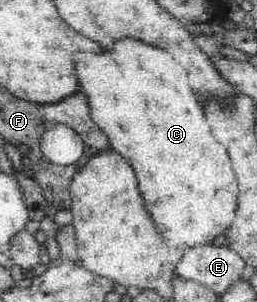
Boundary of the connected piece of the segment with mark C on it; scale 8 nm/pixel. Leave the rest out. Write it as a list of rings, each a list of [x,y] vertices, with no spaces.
[[[136,39],[119,41],[112,47],[102,46],[102,53],[80,51],[75,54],[79,91],[88,97],[90,118],[108,136],[111,149],[131,163],[140,181],[145,209],[154,219],[158,233],[180,231],[182,227],[194,225],[198,233],[194,247],[212,245],[214,239],[222,237],[233,225],[239,205],[239,188],[228,151],[212,135],[187,69],[159,47]]]

